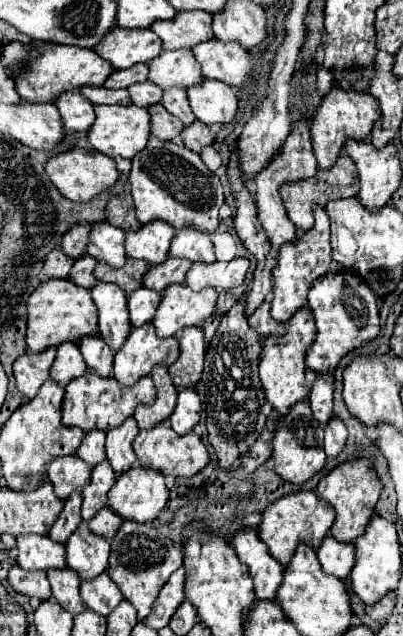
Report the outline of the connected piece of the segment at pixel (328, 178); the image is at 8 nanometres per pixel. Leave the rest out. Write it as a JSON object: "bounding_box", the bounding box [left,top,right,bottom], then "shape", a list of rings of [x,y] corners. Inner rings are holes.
{"bounding_box":[280,156,358,230],"shape":[[[338,156],[338,162],[334,164],[334,168],[328,170],[318,170],[316,176],[312,176],[312,180],[298,180],[294,184],[282,184],[280,188],[280,196],[282,202],[286,206],[288,218],[292,220],[292,224],[296,224],[300,230],[308,230],[314,224],[314,216],[312,216],[312,206],[314,204],[326,204],[328,200],[334,198],[346,198],[346,196],[356,196],[358,194],[358,180],[356,180],[356,166],[348,156]]]}

